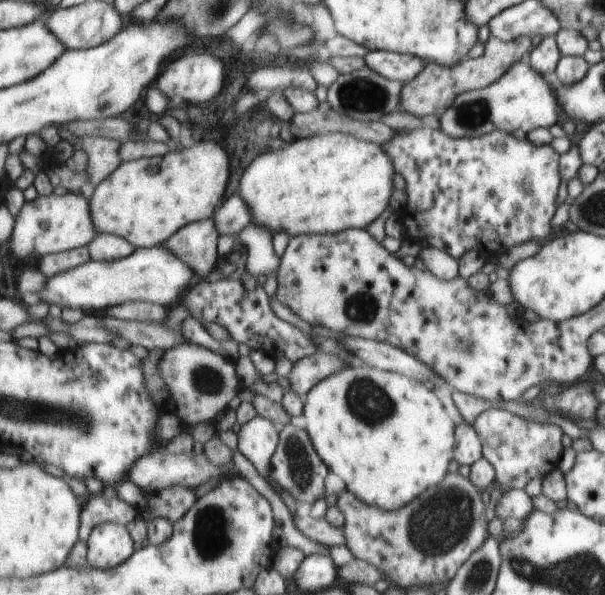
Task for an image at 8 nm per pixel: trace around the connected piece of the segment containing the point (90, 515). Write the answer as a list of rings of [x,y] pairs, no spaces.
[[[91,494],[93,498],[87,498],[87,504],[83,504],[81,532],[79,540],[87,542],[93,529],[105,522],[115,522],[121,526],[128,526],[141,518],[139,510],[120,498],[105,498]]]

